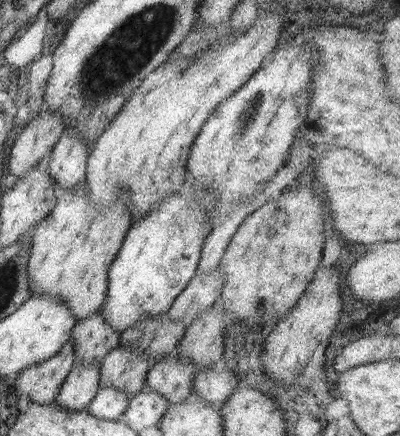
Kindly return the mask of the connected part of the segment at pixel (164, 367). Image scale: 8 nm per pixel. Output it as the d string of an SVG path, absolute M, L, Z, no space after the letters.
M177 352L150 367L146 383L154 391L164 395L170 403L180 403L193 392L194 370L196 366L188 358L178 356Z

